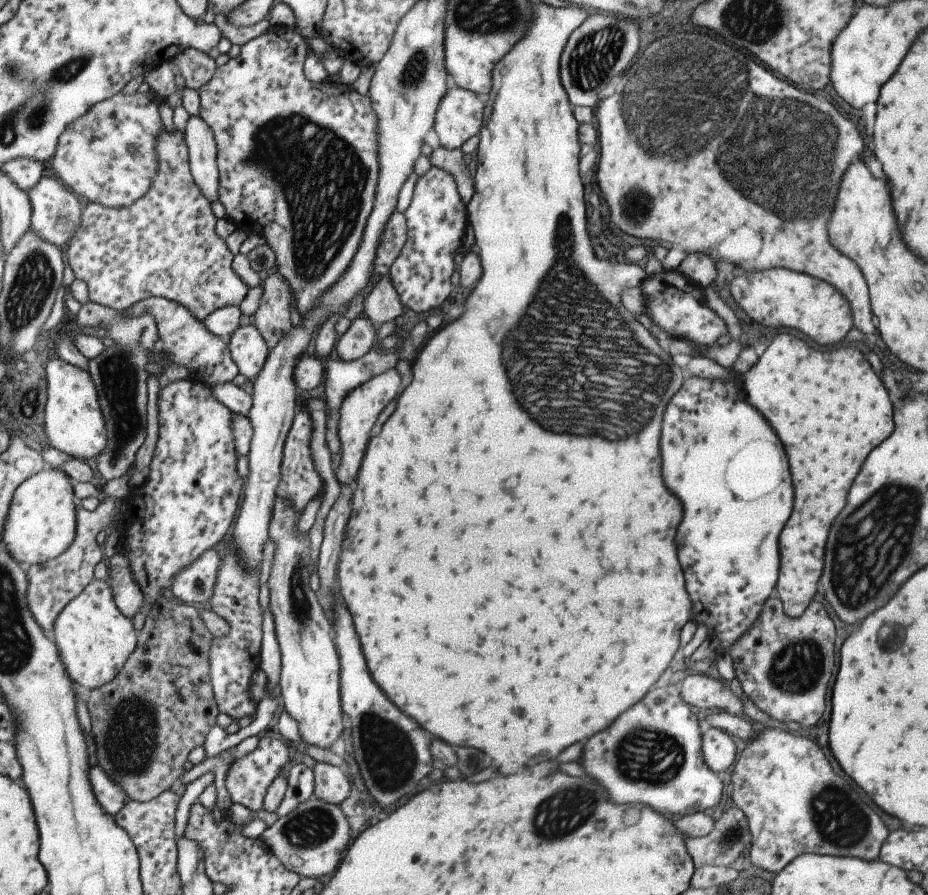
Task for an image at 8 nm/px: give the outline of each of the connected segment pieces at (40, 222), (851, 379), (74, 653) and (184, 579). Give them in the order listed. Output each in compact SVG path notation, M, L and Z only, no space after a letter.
M41 176L39 182L27 194L31 206L29 225L33 234L39 234L41 240L45 240L57 248L67 244L73 238L76 228L79 228L83 209L82 201L55 177Z
M785 333L775 334L771 343L761 356L758 357L755 364L745 373L741 374L740 378L742 379L742 388L747 404L751 404L751 406L769 422L769 426L773 428L775 436L777 436L779 442L783 444L783 450L785 450L787 458L789 458L789 468L791 468L791 480L793 480L793 492L795 492L795 496L793 496L793 512L791 512L791 516L789 516L789 520L787 520L787 524L783 526L783 532L781 532L781 536L779 536L779 548L777 548L777 550L779 550L779 558L781 558L781 562L779 562L781 568L779 568L779 578L777 578L775 590L777 590L777 597L782 602L783 612L787 614L789 618L797 618L797 616L803 614L803 610L805 610L807 604L812 601L813 594L815 594L815 590L817 590L817 581L822 571L822 558L826 543L825 538L827 538L829 526L831 526L833 518L839 514L839 510L841 510L843 504L845 504L845 494L847 494L847 490L849 490L853 478L859 474L861 465L865 458L867 458L867 452L869 452L871 448L875 448L879 442L883 442L883 440L893 432L893 406L891 406L892 402L889 401L889 396L887 396L887 392L885 392L881 380L873 374L871 366L867 364L867 360L863 358L863 354L861 354L859 350L847 346L847 348L839 348L839 350L829 350L825 352L823 350L820 352L819 350L809 348L805 342L798 338L791 340L791 336Z
M91 580L53 620L50 637L70 680L78 686L93 690L107 684L119 672L127 657L135 650L135 628L113 604L111 588L106 580Z
M205 550L189 566L171 578L171 592L175 599L185 604L206 606L211 600L221 558L213 550Z

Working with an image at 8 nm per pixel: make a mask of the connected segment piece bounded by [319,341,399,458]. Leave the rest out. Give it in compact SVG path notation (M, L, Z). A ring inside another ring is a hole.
M378 341L369 348L367 354L363 354L361 358L352 360L351 362L343 362L339 359L333 360L330 354L329 356L325 356L325 358L319 358L319 362L321 366L323 366L322 390L325 410L325 444L327 444L327 448L329 448L329 456L331 456L331 458L340 450L337 436L337 420L339 420L339 408L341 408L343 398L345 398L351 390L355 390L357 386L365 384L367 380L371 380L373 376L379 376L379 374L383 374L383 372L389 372L394 368L395 364L397 364L397 358L399 358L397 352L399 352L399 350L394 348L393 351L379 354L379 352L377 352L377 343Z

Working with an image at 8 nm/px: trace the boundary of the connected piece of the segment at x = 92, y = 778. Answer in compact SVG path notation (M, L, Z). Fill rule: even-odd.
M97 765L89 769L89 786L105 814L114 816L121 810L126 801L123 788L119 784L115 784L113 780L109 780L104 770L101 770Z

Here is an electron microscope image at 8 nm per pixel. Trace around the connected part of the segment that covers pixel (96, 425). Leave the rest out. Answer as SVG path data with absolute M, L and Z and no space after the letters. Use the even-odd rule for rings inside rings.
M57 356L45 364L46 400L44 404L43 434L48 447L69 454L75 459L91 463L103 452L105 425L97 402L95 386L86 370L75 368Z

